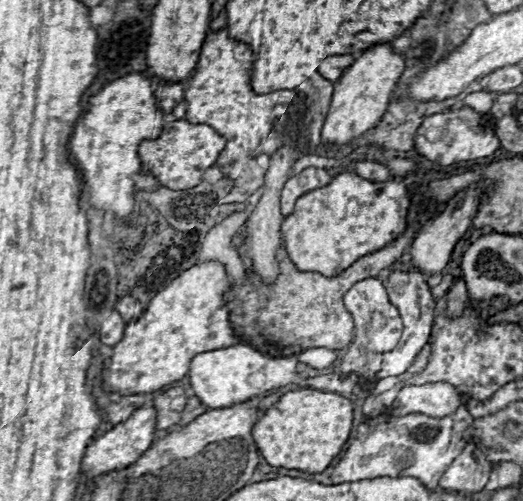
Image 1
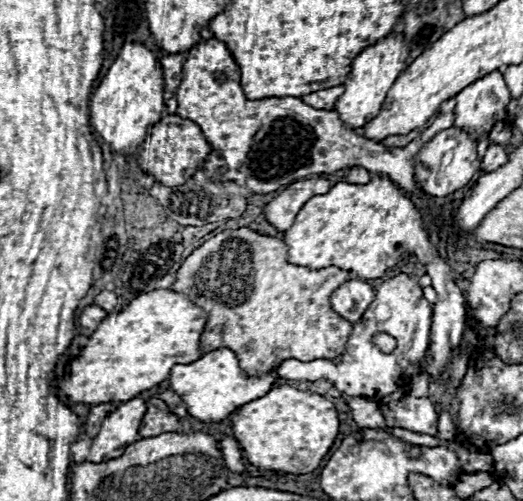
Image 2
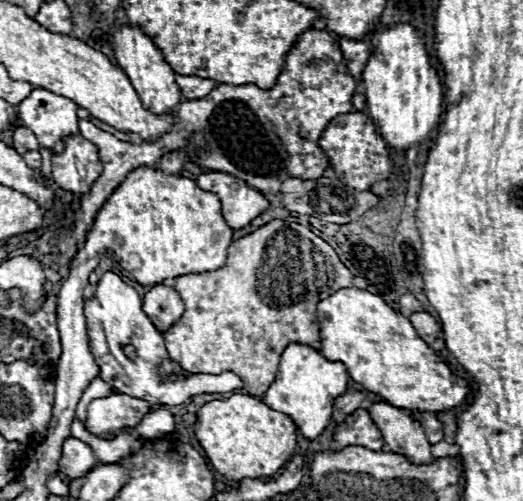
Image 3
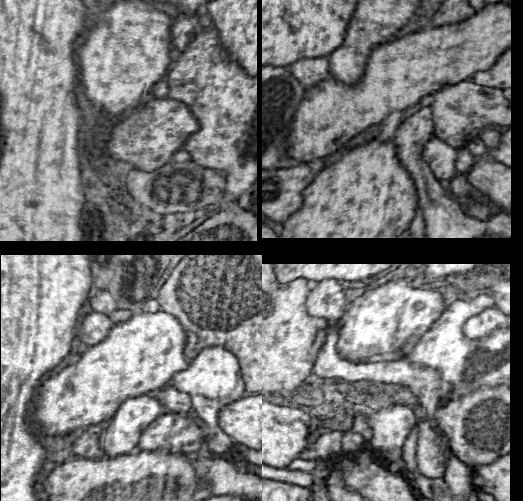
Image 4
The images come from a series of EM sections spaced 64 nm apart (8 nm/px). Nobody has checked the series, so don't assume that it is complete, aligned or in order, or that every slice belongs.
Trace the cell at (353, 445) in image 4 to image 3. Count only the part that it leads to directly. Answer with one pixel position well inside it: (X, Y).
(160, 422)

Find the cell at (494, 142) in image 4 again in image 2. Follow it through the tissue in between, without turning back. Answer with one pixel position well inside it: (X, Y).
(501, 133)

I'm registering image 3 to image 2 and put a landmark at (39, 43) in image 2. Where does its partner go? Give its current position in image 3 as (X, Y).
(502, 29)

